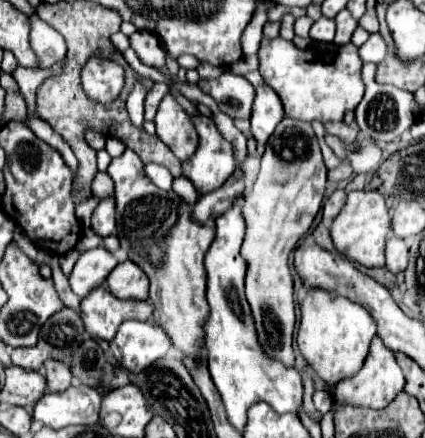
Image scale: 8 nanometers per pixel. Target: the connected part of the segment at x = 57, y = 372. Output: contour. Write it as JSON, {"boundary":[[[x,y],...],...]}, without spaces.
{"boundary":[[[48,359],[44,363],[44,377],[48,381],[48,389],[54,393],[54,391],[66,391],[66,387],[70,387],[72,383],[72,373],[70,373],[70,367],[62,361],[54,361],[54,359]]]}

